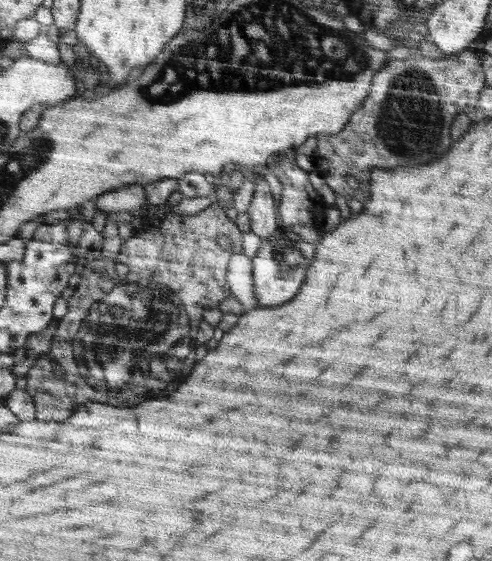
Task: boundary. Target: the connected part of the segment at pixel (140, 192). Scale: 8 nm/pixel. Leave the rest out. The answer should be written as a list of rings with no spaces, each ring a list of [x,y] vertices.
[[[127,185],[126,187],[104,192],[94,201],[97,208],[107,214],[119,210],[145,209],[149,206],[146,195],[147,193],[142,185]]]

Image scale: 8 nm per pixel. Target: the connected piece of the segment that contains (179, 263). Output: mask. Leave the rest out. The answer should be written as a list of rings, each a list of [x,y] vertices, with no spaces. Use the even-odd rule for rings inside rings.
[[[214,200],[208,208],[195,215],[170,212],[161,218],[158,226],[149,229],[144,227],[143,231],[127,238],[116,258],[101,255],[86,264],[80,274],[80,284],[68,302],[70,312],[64,320],[61,319],[60,328],[57,328],[51,353],[38,359],[23,382],[36,401],[37,417],[40,420],[64,422],[70,418],[70,412],[74,416],[78,408],[88,402],[130,408],[142,402],[142,390],[146,390],[146,398],[160,398],[176,392],[182,384],[186,384],[194,366],[198,364],[198,360],[194,360],[194,344],[198,344],[194,336],[198,334],[199,327],[204,325],[204,312],[218,306],[231,295],[225,274],[232,254],[243,252],[241,233],[241,229],[226,215],[226,210]],[[222,234],[232,241],[229,250],[220,247],[216,241]],[[116,264],[128,266],[126,278],[118,277]],[[146,268],[156,268],[158,274],[146,274]]]

